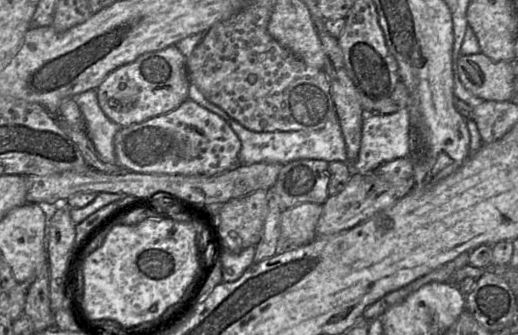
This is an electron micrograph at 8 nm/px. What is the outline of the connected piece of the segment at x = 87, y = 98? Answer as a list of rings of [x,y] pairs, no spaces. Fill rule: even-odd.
[[[96,90],[85,91],[72,99],[82,112],[85,131],[100,159],[107,164],[116,164],[114,136],[120,127],[111,122],[99,107]]]

